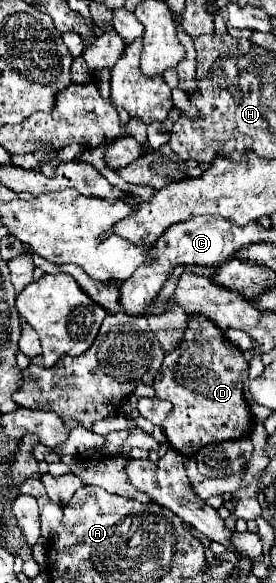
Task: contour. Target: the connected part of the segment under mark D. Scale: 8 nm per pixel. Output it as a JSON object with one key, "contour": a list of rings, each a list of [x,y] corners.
{"contour":[[[203,316],[189,318],[185,342],[165,354],[163,366],[153,382],[157,398],[173,404],[173,410],[163,420],[163,430],[169,444],[183,456],[193,456],[205,444],[249,436],[253,416],[243,398],[247,374],[249,364],[245,362],[243,352],[231,344],[213,322]]]}

